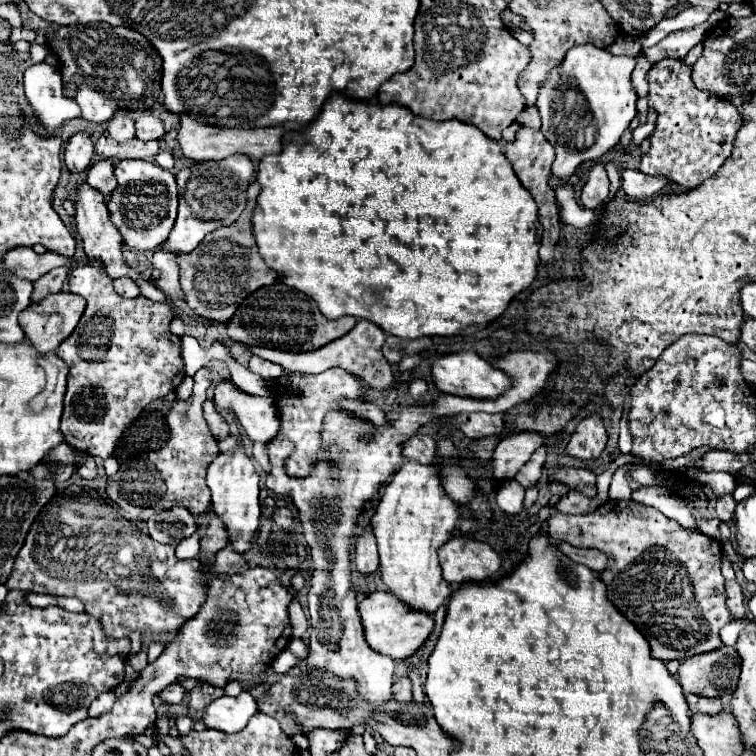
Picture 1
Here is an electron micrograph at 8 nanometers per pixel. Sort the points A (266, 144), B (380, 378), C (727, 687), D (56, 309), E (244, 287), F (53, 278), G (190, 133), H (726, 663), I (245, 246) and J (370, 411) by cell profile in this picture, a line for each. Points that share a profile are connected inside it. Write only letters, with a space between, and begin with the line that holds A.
A G
B
C H
D
E I
F
J

